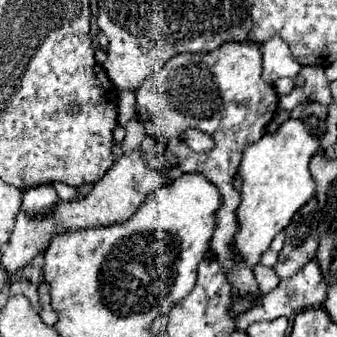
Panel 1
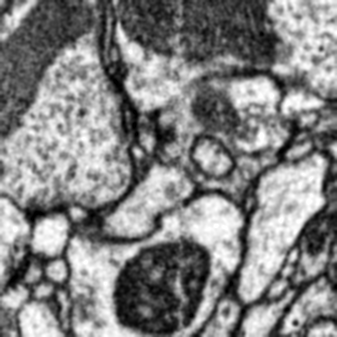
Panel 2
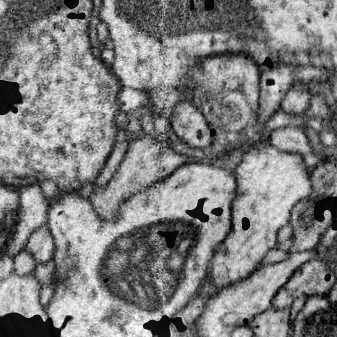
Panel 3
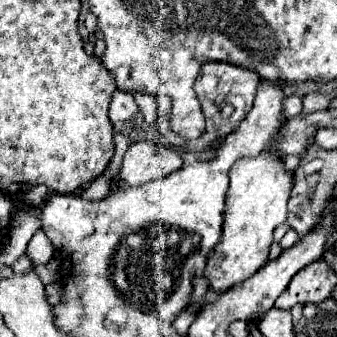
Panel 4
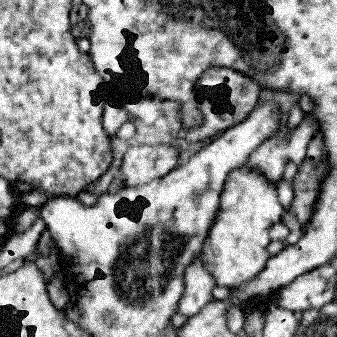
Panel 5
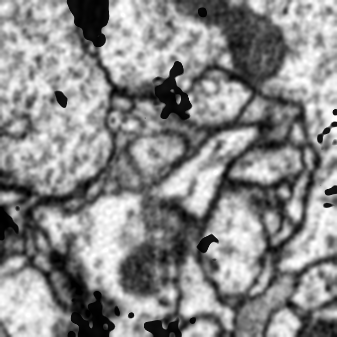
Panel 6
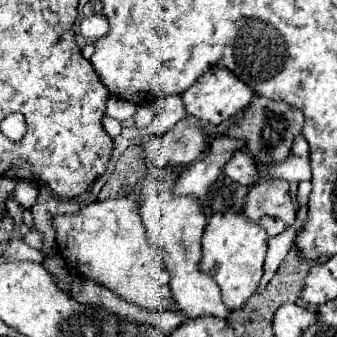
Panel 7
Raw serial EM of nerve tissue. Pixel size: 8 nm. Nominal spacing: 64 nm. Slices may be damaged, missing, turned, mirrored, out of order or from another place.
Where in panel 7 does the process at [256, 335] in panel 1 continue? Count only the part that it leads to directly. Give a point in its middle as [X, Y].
[290, 323]

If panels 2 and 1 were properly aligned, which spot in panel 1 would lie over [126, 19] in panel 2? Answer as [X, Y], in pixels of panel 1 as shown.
[107, 2]

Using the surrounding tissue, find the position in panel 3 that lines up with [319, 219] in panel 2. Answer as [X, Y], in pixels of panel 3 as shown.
[309, 206]

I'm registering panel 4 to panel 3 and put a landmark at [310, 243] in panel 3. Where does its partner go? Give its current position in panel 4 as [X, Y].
[305, 243]

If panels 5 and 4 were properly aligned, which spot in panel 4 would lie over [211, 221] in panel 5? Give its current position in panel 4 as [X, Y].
[213, 227]

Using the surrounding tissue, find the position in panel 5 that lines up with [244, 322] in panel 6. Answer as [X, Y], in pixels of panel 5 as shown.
[246, 317]

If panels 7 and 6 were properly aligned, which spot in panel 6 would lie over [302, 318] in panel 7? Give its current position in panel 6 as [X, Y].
[299, 322]

